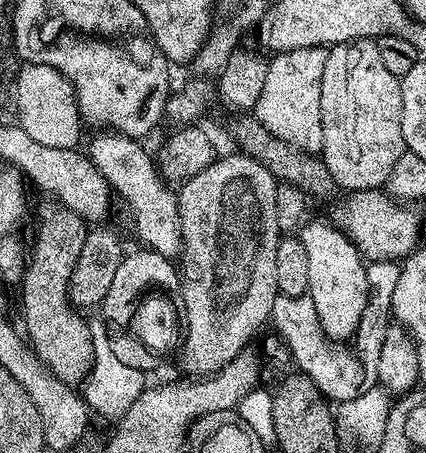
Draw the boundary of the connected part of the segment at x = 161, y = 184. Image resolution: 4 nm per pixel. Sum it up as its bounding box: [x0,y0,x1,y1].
[86,133,181,260]

